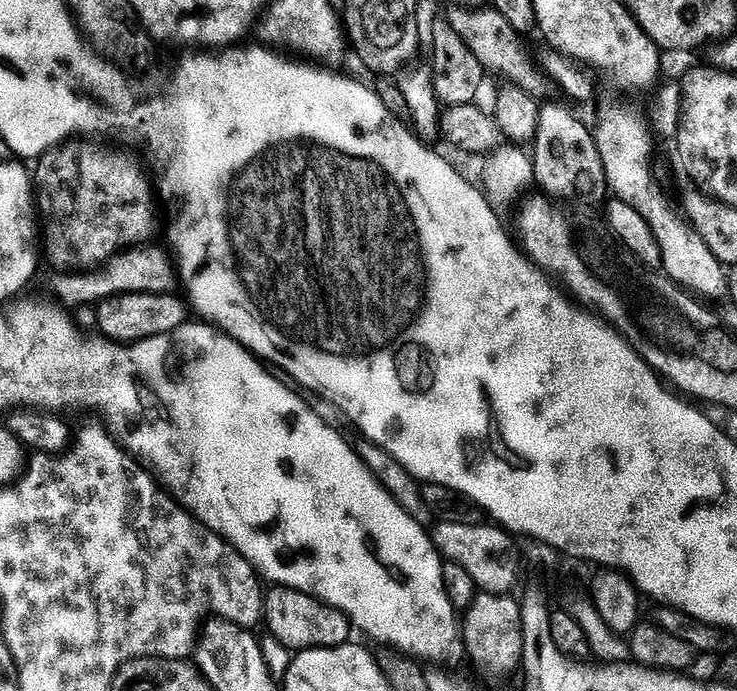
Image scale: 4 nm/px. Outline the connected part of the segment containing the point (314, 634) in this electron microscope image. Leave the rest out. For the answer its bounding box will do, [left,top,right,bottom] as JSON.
[263,586,353,653]

